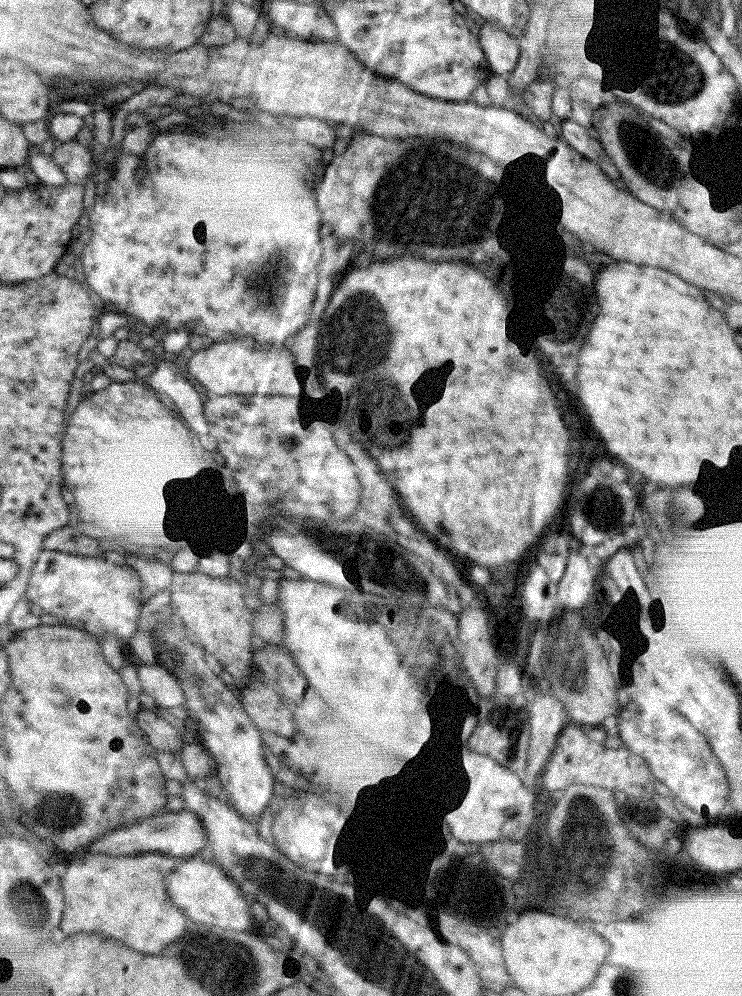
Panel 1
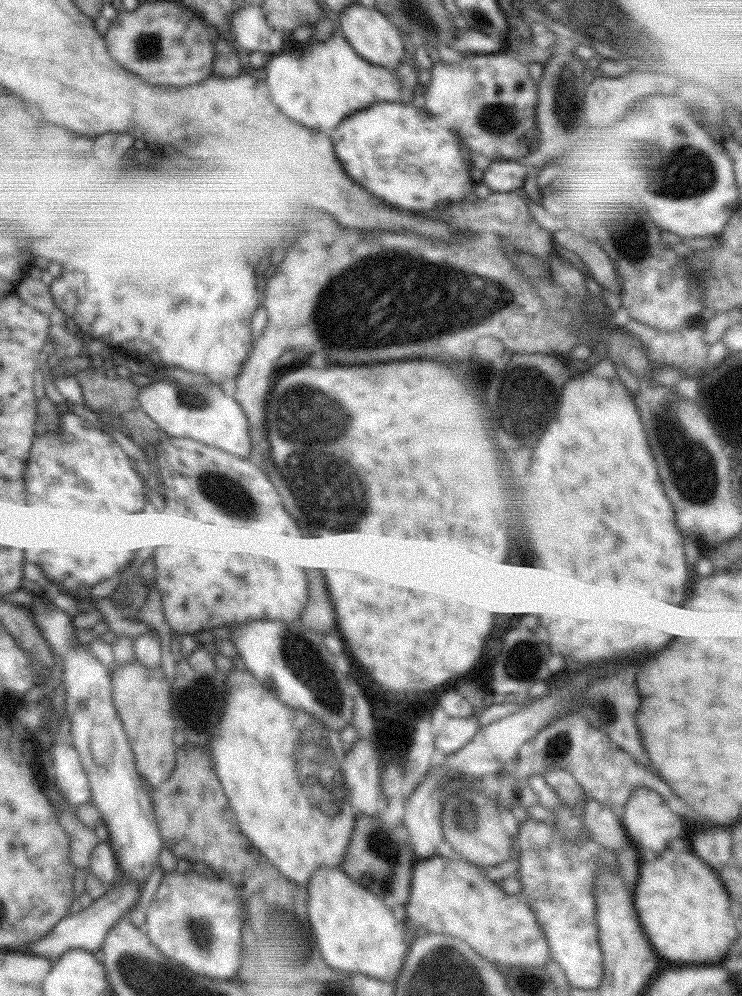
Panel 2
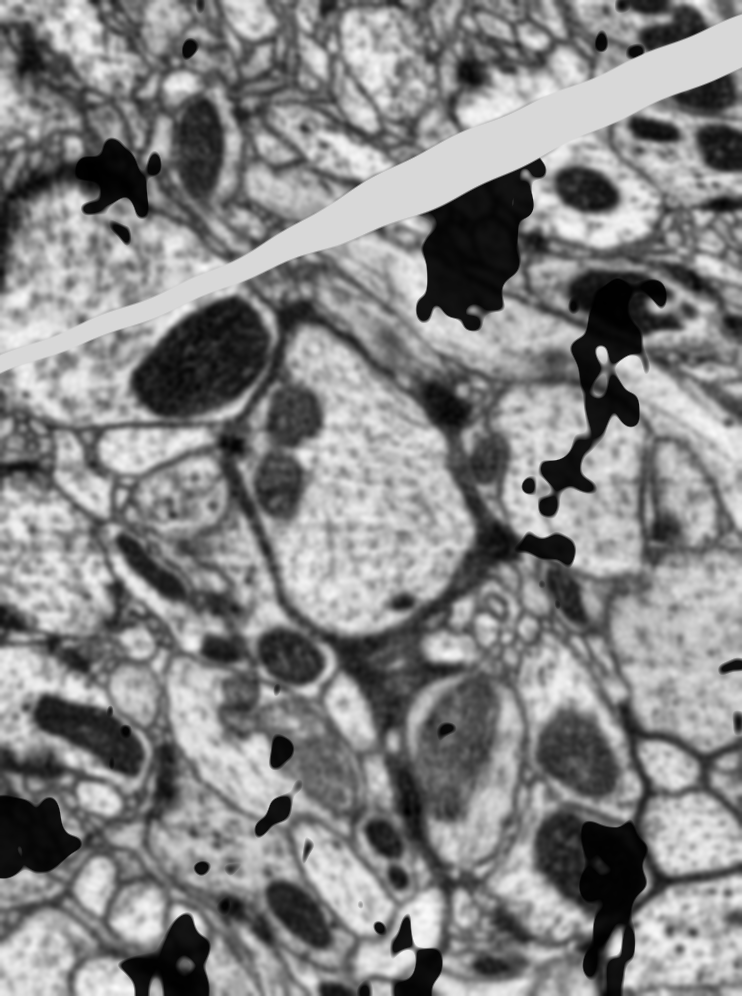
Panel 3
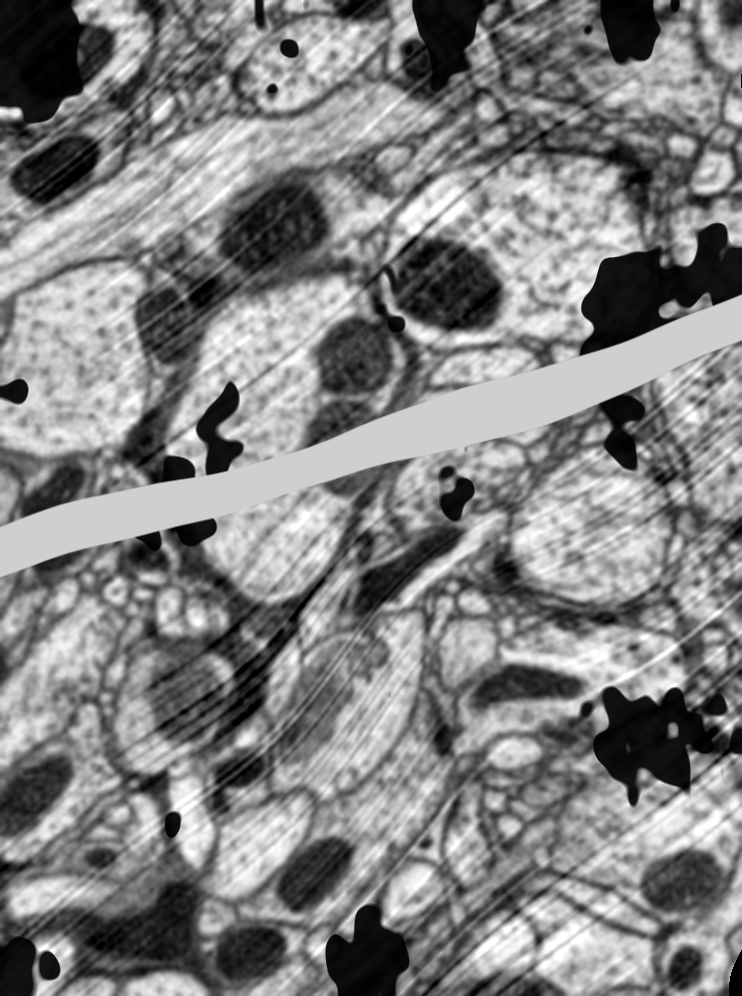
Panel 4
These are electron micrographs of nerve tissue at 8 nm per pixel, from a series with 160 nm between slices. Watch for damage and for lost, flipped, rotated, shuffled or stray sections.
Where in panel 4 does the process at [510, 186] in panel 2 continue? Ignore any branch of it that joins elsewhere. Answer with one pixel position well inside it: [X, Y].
[235, 54]

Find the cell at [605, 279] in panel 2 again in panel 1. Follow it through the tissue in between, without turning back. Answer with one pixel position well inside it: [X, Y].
[578, 138]

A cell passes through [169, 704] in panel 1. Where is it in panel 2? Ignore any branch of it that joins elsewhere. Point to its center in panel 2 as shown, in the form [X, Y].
[74, 785]

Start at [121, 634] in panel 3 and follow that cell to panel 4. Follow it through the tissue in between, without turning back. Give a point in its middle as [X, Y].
[471, 600]

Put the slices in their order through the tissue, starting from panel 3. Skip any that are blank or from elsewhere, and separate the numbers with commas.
3, 4, 1, 2

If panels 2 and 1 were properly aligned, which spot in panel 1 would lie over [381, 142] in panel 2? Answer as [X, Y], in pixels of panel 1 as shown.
[389, 38]

